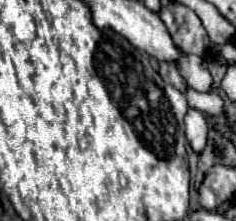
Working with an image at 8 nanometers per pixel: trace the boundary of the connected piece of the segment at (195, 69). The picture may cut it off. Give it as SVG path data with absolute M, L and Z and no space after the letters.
M199 55L181 57L177 63L177 69L185 77L189 87L193 87L195 91L203 91L203 93L213 91L213 77L211 77L203 57L199 57Z

